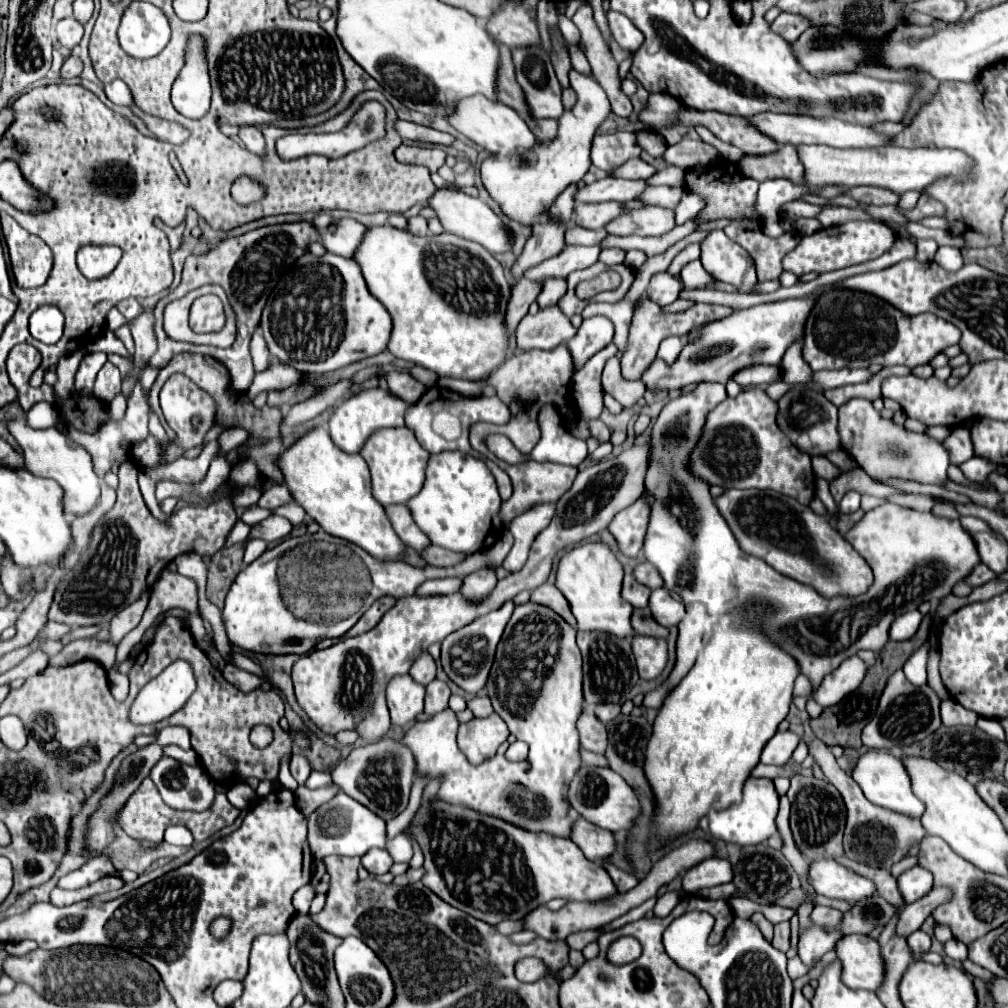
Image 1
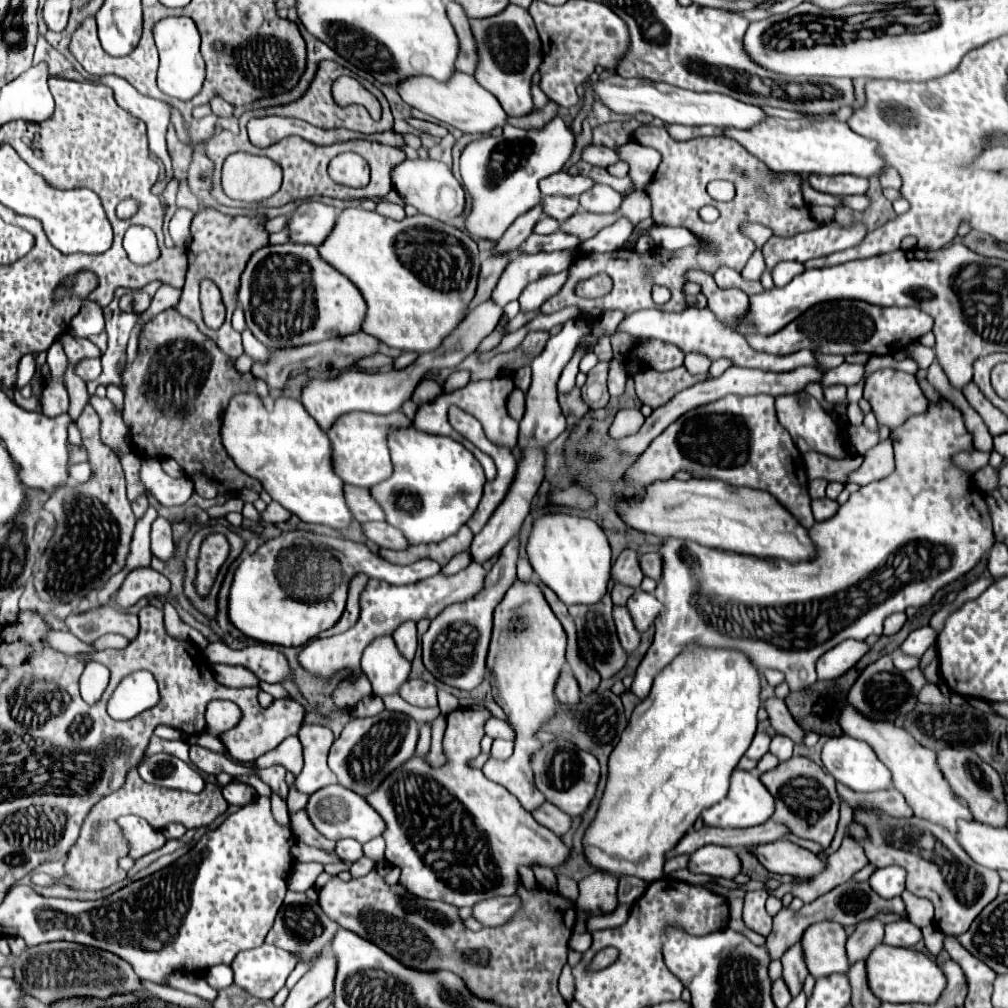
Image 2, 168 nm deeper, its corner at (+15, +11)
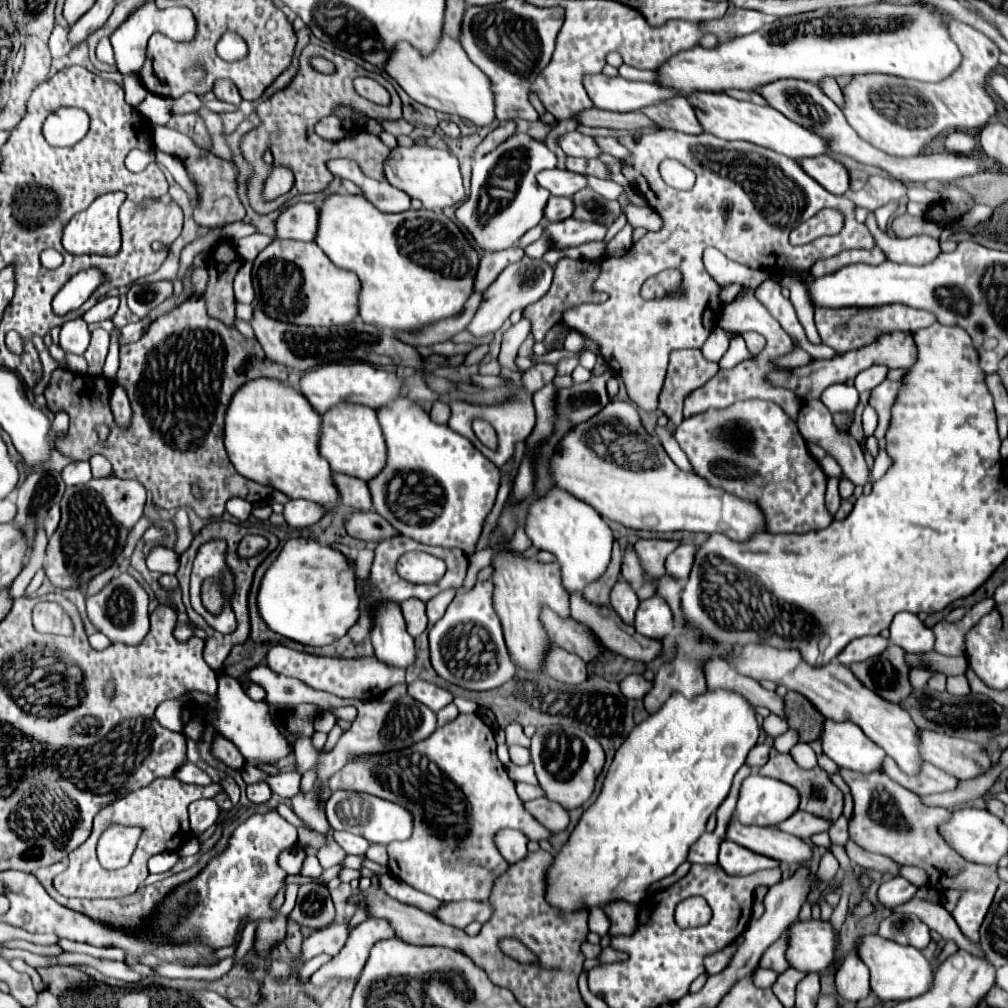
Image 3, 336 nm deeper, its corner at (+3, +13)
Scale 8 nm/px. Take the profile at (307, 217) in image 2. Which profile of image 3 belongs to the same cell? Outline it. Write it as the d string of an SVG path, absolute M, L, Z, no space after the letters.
M295 203L289 205L275 219L275 231L279 239L313 241L317 233L319 209L315 203Z

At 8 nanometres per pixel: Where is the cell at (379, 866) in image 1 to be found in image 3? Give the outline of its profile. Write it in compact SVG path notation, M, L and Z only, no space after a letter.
M335 831L335 841L343 847L343 851L347 855L363 855L369 847L367 839L359 837L359 835L353 835L349 831Z

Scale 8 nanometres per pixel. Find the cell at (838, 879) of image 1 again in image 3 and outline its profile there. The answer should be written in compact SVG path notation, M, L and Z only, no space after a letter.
M731 819L727 827L727 839L751 849L759 855L777 859L781 863L805 863L811 857L811 845L795 835L783 833L775 827L751 827Z

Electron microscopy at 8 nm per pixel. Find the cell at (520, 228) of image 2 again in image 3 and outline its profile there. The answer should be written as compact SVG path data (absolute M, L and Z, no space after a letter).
M517 247L497 251L497 253L485 253L479 261L479 269L477 269L475 283L473 283L473 293L485 291L509 263L515 263L523 255L525 255L523 249L517 249Z

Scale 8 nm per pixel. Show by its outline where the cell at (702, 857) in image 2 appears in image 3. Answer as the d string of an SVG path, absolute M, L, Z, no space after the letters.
M725 839L719 847L719 865L729 875L751 875L761 869L779 867L779 861L769 859L765 855L757 855L757 853Z

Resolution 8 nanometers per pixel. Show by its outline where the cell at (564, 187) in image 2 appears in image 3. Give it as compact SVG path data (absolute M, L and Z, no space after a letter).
M547 169L537 175L537 183L547 189L551 195L561 195L561 197L571 197L579 189L587 185L583 175L571 173L567 169Z

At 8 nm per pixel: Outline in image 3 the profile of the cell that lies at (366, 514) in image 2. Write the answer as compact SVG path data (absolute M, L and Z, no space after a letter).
M333 473L333 485L339 491L339 499L343 505L357 509L357 511L369 511L371 499L369 499L369 487L363 479L349 477L343 473Z

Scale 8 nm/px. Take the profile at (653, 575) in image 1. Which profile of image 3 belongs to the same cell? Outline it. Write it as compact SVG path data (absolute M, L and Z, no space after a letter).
M681 545L681 547L677 547L677 551L673 551L669 555L669 559L665 561L667 573L677 577L679 581L687 581L689 571L693 567L693 559L695 559L695 545Z

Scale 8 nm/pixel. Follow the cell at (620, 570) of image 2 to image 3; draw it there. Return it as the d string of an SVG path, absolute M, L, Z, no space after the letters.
M639 539L635 543L635 551L643 563L643 569L651 577L665 575L665 559L671 551L675 551L681 541L675 539Z

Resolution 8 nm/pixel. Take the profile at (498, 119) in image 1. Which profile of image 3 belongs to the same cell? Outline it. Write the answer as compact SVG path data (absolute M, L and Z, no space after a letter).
M445 33L429 55L423 55L417 47L399 41L393 47L389 63L385 63L383 69L399 83L399 87L403 87L403 91L411 99L415 99L425 107L459 115L463 119L473 121L479 127L485 127L495 119L489 79L485 79L483 71L469 61L459 41L455 41Z

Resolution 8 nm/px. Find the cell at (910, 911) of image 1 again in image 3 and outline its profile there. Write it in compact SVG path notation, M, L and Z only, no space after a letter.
M855 951L847 955L843 965L835 973L835 989L841 999L851 1003L859 1003L867 995L871 995L869 969L861 965L861 959L857 959Z

